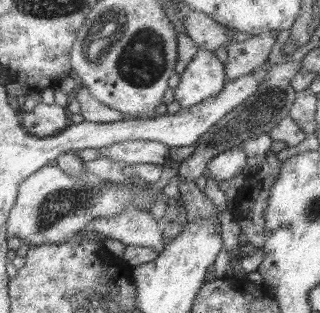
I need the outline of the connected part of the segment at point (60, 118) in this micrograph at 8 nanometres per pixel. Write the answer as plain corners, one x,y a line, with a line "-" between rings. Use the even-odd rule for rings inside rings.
40,102
33,110
21,110
18,114
20,125
30,134
39,138
53,136
72,124
66,106

